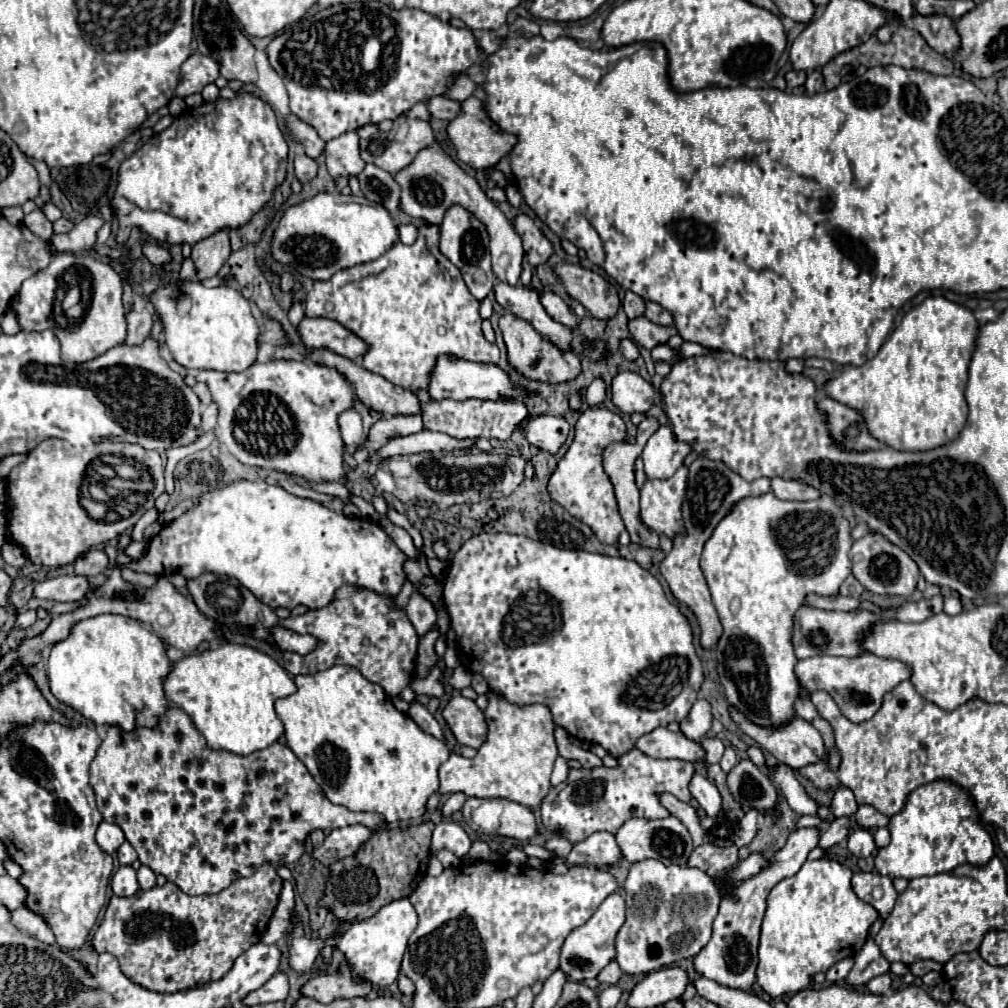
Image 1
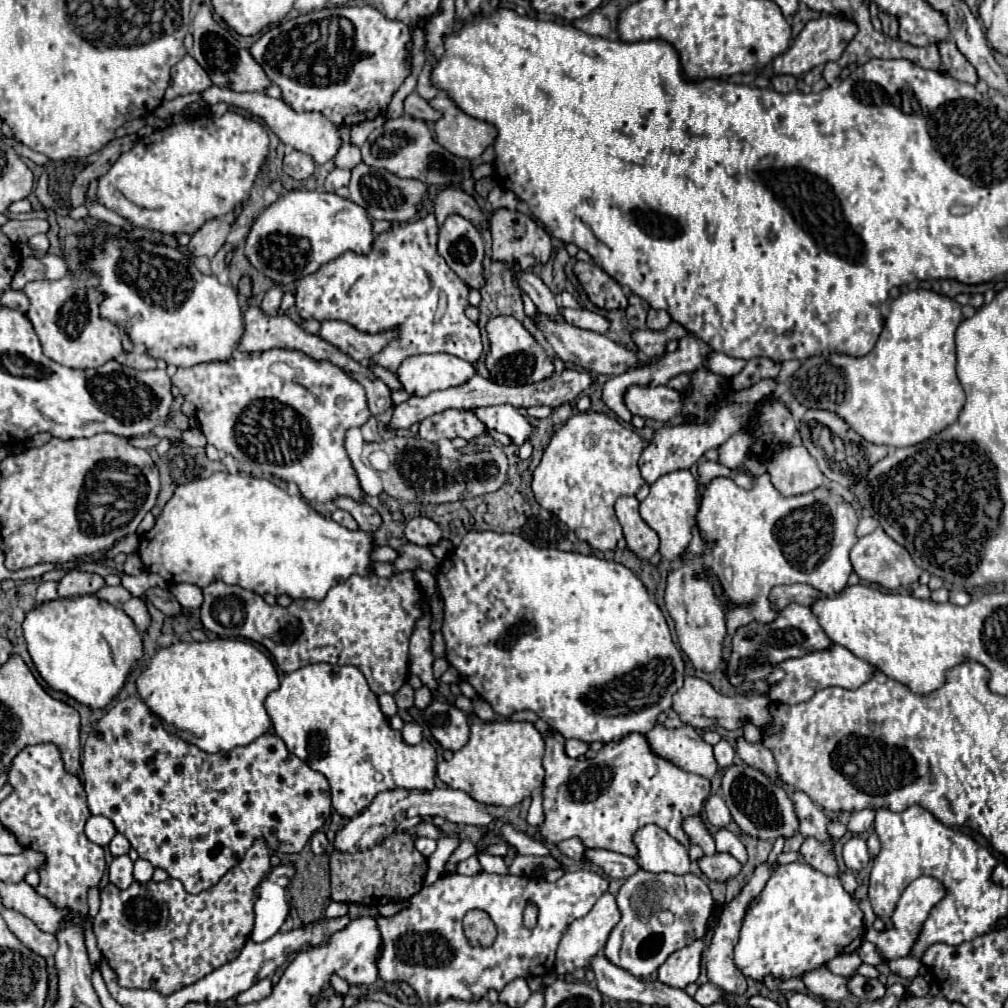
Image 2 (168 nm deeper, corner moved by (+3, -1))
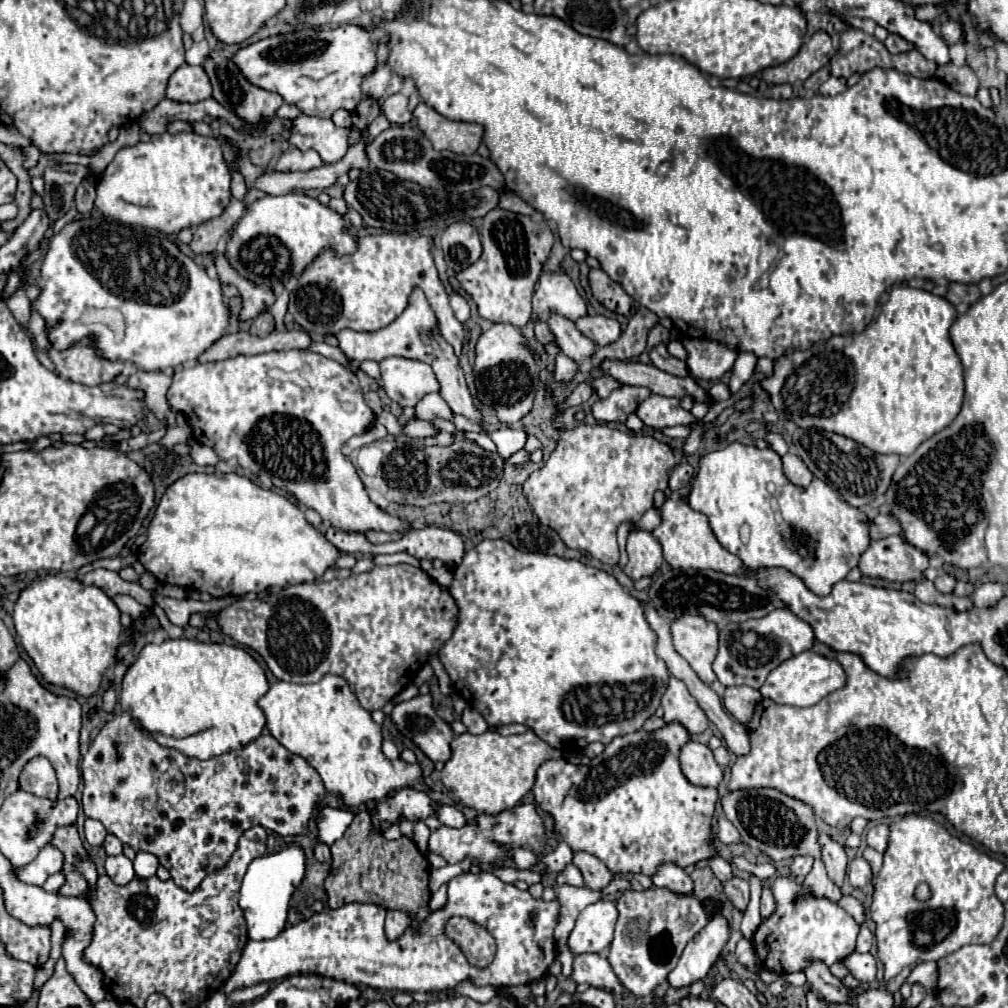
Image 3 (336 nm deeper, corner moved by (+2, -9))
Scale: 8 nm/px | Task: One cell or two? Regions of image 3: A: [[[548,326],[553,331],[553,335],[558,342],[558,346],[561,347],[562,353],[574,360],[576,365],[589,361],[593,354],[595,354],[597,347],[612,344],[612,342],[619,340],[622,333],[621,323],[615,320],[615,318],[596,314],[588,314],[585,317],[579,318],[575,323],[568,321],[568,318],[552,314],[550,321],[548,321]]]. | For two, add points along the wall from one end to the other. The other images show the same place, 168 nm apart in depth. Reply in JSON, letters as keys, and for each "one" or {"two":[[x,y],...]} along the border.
{"A":{"two":[[575,323],[574,325],[597,346]]}}

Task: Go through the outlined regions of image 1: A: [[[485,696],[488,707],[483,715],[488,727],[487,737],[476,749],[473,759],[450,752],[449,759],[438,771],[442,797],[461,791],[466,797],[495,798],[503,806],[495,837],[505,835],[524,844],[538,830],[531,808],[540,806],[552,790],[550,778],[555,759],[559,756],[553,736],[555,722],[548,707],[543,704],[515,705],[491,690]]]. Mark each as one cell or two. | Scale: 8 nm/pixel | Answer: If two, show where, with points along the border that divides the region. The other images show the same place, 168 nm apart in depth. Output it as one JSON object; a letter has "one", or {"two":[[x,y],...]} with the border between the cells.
{"A":{"two":[[495,798],[507,798],[524,804],[530,809]]}}

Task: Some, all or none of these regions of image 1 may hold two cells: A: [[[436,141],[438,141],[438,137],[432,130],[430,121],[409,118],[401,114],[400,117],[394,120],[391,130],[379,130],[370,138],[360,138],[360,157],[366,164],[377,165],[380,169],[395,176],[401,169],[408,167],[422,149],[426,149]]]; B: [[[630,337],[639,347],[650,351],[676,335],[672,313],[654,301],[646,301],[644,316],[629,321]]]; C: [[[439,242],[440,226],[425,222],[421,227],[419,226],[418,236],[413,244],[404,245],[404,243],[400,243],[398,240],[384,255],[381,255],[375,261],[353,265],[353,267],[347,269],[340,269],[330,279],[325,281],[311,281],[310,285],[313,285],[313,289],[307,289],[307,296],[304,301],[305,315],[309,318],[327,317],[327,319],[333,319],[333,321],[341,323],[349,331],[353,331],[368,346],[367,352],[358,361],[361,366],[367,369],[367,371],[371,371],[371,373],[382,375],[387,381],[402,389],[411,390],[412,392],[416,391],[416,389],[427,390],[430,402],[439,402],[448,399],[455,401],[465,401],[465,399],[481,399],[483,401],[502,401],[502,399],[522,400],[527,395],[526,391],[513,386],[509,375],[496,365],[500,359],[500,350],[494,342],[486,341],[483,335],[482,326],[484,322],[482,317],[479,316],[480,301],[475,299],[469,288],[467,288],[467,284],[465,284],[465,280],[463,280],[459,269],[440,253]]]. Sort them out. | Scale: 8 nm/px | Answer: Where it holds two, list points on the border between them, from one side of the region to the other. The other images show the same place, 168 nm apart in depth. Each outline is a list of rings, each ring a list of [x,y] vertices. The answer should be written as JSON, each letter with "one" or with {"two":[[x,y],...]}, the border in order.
{"A":"one","B":{"two":[[644,316],[656,324],[673,326]]},"C":{"two":[[495,364],[462,359],[447,353],[440,355],[432,366],[427,389]]}}

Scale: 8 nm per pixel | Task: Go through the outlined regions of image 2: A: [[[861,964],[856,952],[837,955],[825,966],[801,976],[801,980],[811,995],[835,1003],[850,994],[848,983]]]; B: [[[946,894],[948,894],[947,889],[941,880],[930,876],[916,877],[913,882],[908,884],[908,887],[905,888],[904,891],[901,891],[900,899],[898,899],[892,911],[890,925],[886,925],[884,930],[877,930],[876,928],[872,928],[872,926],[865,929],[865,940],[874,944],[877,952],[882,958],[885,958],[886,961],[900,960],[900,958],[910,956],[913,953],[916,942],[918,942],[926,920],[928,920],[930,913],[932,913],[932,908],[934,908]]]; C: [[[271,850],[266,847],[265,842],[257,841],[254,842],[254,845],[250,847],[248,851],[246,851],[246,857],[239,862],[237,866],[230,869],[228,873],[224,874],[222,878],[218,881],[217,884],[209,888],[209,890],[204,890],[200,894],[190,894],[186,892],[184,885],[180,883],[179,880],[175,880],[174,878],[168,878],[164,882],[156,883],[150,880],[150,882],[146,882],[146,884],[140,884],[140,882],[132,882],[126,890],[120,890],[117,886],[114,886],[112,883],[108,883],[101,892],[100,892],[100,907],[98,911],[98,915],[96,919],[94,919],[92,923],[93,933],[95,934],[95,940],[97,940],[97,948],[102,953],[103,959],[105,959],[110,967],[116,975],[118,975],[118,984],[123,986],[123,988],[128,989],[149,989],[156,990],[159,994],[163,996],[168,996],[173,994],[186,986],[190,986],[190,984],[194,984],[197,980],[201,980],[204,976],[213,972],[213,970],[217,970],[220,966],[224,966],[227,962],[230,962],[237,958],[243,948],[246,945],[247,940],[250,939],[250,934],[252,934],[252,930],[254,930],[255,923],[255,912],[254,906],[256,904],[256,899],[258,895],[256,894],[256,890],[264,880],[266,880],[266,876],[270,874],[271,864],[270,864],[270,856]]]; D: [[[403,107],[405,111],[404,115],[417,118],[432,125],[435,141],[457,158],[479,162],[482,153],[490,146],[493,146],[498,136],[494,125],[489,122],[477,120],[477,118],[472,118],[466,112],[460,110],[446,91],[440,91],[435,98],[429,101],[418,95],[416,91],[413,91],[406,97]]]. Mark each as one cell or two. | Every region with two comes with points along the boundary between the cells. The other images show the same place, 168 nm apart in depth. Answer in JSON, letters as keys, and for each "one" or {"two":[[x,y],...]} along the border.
{"A":{"two":[[825,964],[832,972],[839,975],[854,973]]},"B":"one","C":"one","D":{"two":[[429,101],[441,114],[431,124]]}}

